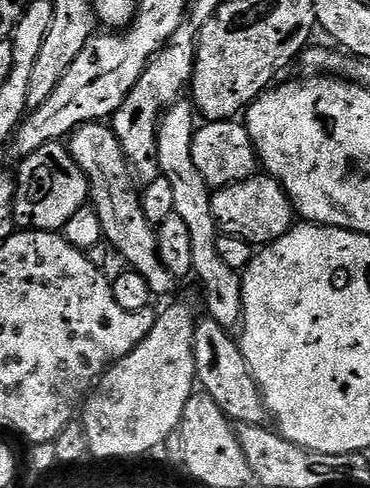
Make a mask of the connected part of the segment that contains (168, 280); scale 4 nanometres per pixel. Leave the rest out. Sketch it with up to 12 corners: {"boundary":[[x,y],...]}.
{"boundary":[[101,122],[68,150],[88,181],[105,242],[155,296],[176,280],[162,263],[139,184]]}

